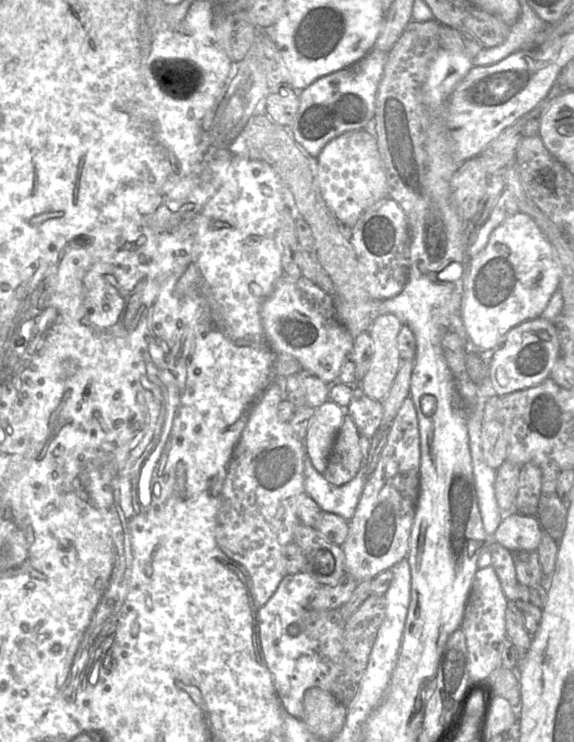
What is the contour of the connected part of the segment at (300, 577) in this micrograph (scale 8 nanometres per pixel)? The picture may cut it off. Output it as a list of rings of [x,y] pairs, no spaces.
[[[307,572],[287,574],[271,598],[257,610],[261,650],[281,705],[290,715],[300,720],[303,720],[305,713],[305,691],[311,687],[319,687],[331,692],[343,669],[343,637],[348,619],[342,617],[339,609],[316,610],[311,607],[311,598],[320,585],[325,584],[319,584]]]

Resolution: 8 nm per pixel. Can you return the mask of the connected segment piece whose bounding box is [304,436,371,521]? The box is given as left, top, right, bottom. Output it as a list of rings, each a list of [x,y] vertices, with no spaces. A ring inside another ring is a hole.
[[[361,436],[360,447],[362,452],[360,469],[351,481],[341,486],[330,483],[324,477],[324,473],[316,470],[305,449],[305,492],[315,500],[322,511],[338,514],[347,521],[353,517],[367,482],[366,471],[368,468],[368,452],[371,447],[371,439]]]

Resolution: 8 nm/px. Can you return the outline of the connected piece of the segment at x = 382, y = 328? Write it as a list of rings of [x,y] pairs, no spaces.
[[[392,313],[378,316],[370,330],[373,356],[367,373],[359,383],[364,393],[383,401],[388,395],[402,364],[397,337],[403,323]]]

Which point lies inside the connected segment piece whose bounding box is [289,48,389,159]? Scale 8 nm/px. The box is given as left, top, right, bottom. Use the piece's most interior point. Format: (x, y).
(344, 101)

